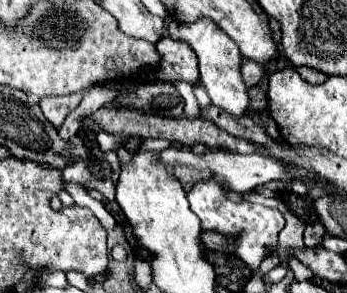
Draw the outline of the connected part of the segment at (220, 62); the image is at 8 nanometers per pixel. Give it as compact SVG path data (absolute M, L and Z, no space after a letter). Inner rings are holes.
M207 19L195 21L191 25L185 25L181 21L173 21L167 31L173 39L187 41L191 45L191 49L197 53L201 83L207 89L213 105L225 109L233 117L243 117L249 109L249 95L247 95L247 85L241 77L243 57L241 57L237 45L233 45L233 41L225 33L221 33L221 29L217 29L217 25L213 25L213 21L207 21Z

